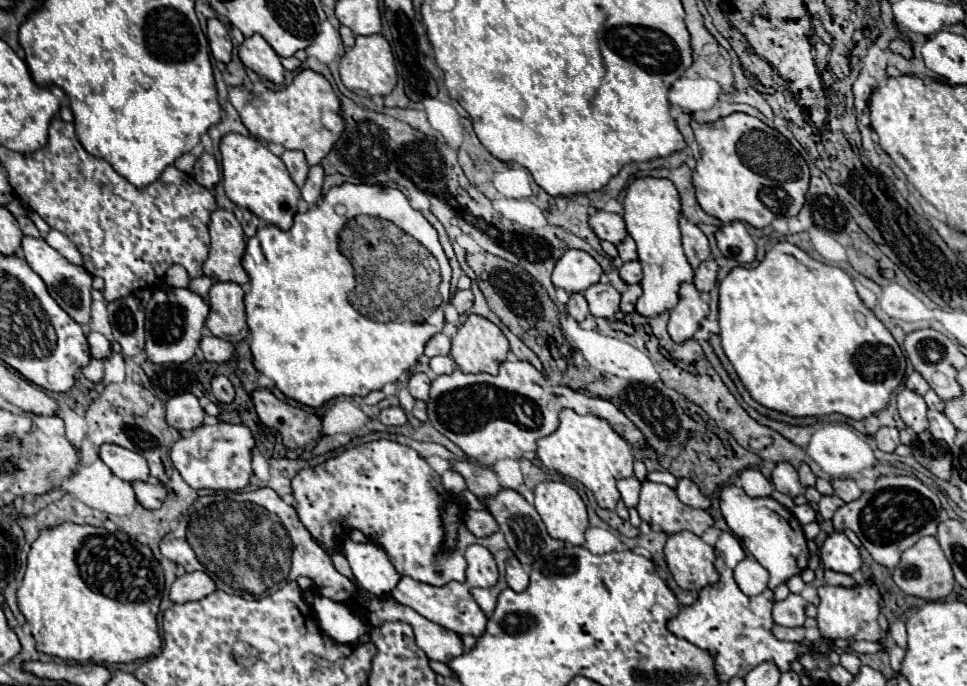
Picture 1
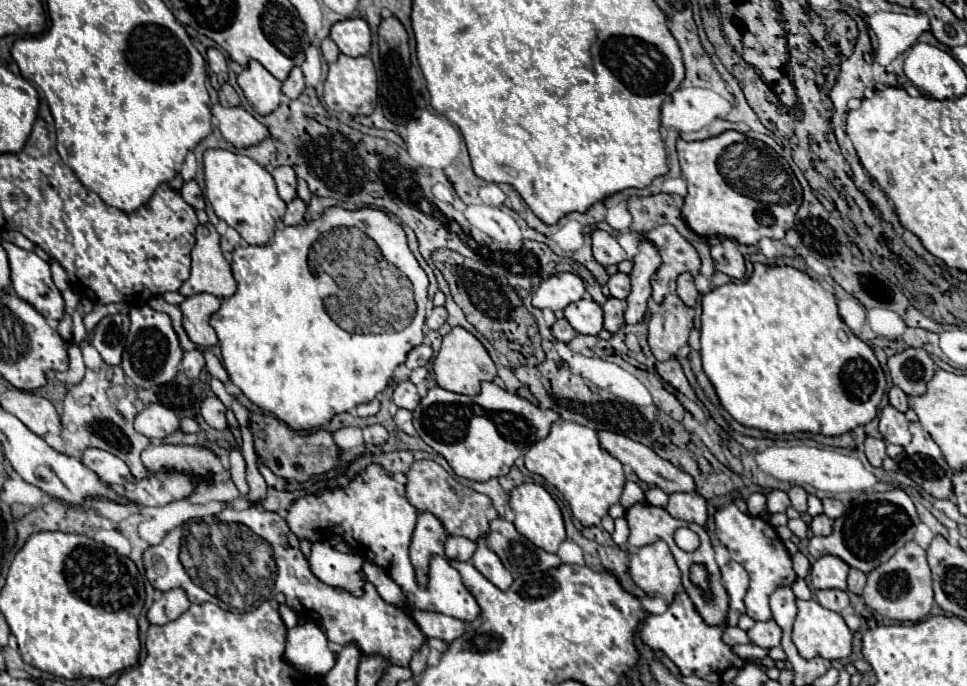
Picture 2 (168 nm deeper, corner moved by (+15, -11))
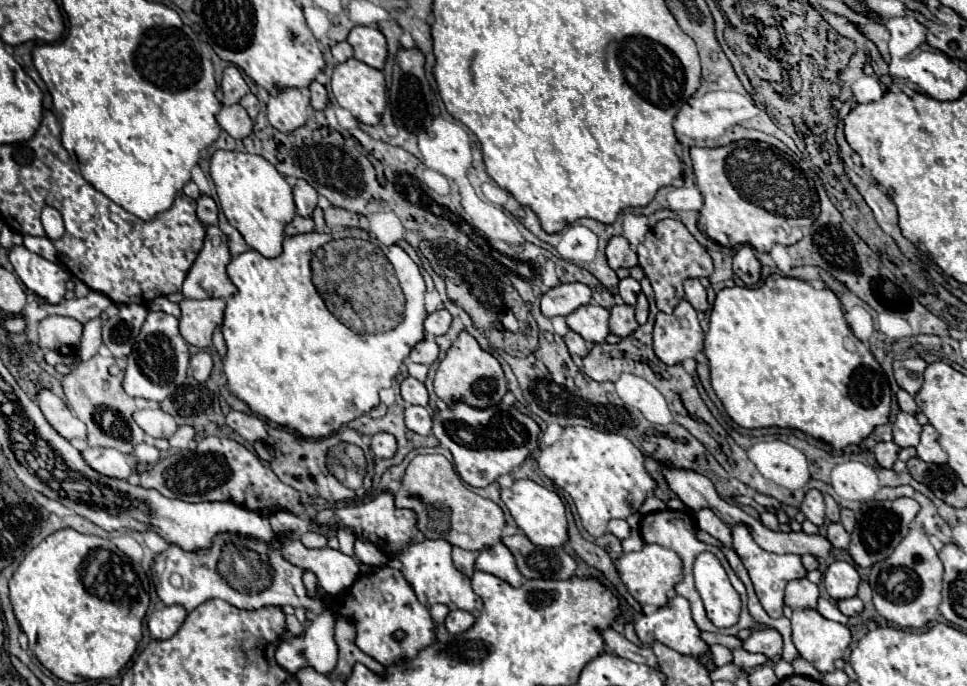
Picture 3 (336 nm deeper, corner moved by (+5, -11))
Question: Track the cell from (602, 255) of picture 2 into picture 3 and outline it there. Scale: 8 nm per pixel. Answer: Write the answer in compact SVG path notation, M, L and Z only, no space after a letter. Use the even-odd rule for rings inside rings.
M613 236L607 244L607 260L613 270L621 266L633 268L637 264L637 254L629 248L629 242L623 236Z

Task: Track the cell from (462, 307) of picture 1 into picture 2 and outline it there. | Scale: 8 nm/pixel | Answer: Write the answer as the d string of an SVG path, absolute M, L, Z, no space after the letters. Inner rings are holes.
M433 308L433 310L429 312L429 316L425 318L425 324L427 324L427 328L431 328L431 330L439 330L445 320L447 320L447 310L445 310L445 308Z

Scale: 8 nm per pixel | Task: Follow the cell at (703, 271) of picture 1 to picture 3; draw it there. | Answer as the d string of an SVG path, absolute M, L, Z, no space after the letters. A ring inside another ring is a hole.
M687 278L685 280L685 298L691 302L691 306L697 312L705 312L709 308L707 304L707 292L701 286L701 282L697 278Z

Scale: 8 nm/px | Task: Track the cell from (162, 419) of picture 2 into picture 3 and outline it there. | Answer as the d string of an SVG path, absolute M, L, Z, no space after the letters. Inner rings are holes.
M161 408L137 410L133 414L133 420L153 438L171 438L177 430L175 418L169 412L163 412Z

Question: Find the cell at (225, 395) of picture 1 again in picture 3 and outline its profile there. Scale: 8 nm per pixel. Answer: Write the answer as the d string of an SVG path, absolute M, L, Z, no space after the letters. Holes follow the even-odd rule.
M229 410L225 416L225 422L239 432L247 442L257 442L257 440L265 440L267 438L267 430L261 418L253 416L253 414L245 414L245 412L237 412L237 410Z

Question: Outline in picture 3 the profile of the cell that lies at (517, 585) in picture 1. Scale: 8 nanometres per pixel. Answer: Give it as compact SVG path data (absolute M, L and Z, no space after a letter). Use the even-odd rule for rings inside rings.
M503 542L483 550L479 554L479 558L475 560L475 570L493 574L493 576L509 582L511 586L523 584L523 576L519 574L517 566L515 566L515 558L511 558L511 552L507 550L507 546Z

